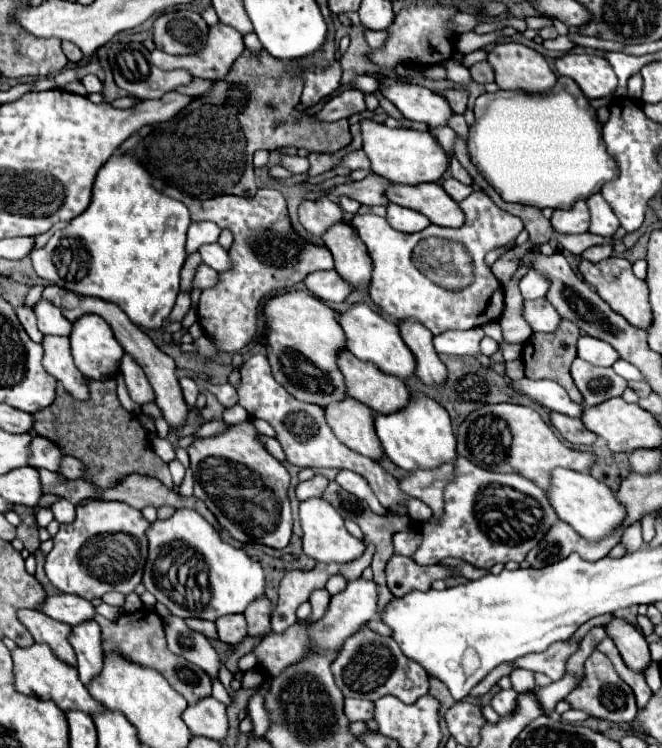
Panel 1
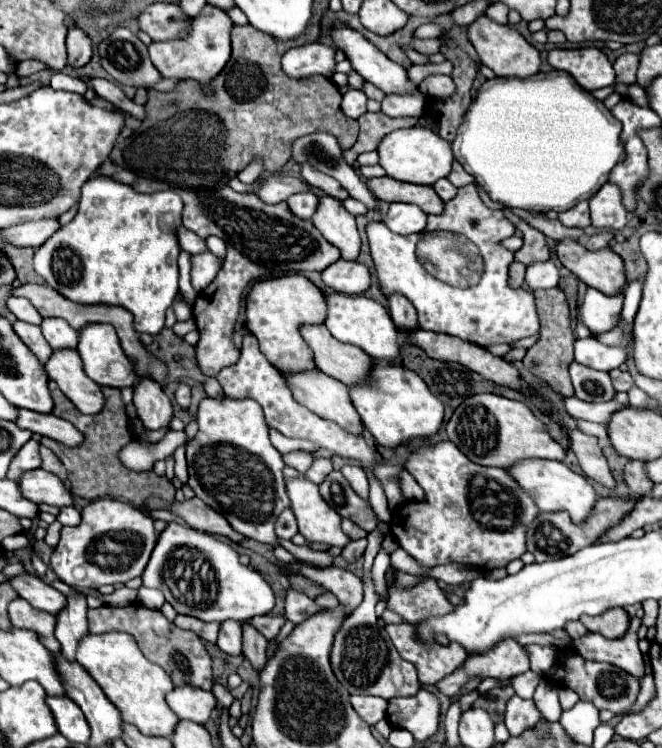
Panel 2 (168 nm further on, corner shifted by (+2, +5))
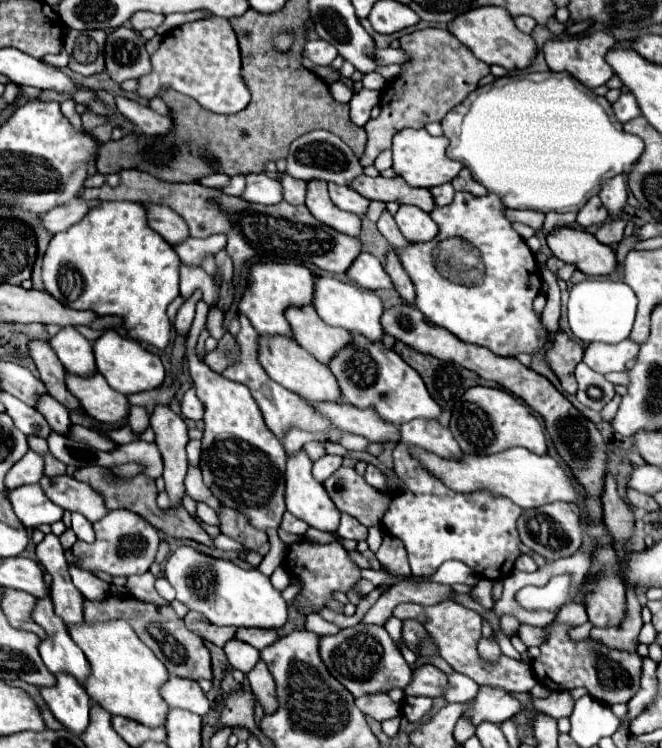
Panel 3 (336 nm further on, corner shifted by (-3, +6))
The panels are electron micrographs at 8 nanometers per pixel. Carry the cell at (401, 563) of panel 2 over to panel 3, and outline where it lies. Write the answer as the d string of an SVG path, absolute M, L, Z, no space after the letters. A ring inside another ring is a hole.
M386 534L384 540L382 540L382 546L376 552L376 558L392 574L396 574L396 576L410 576L408 554L404 550L404 544L398 538Z

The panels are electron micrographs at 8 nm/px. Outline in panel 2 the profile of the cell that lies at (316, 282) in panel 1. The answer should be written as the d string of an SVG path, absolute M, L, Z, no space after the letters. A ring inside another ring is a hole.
M343 259L329 265L329 269L323 269L321 279L329 289L345 295L359 295L371 285L371 275L365 265Z

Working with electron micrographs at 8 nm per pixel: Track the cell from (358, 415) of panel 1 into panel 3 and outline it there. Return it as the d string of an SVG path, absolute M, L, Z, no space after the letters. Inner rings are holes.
M260 336L258 338L258 360L274 382L296 392L308 402L314 402L314 400L338 402L340 400L338 382L334 380L326 364L320 364L318 360L314 360L314 356L310 356L302 346L296 344L296 340L288 336Z

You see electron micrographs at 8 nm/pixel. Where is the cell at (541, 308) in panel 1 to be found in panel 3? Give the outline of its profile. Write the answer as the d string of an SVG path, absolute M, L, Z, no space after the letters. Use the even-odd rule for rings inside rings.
M456 192L452 204L432 210L432 218L440 226L438 234L446 234L444 238L464 238L480 250L484 278L480 284L470 286L444 278L432 260L432 250L438 246L440 236L426 244L410 244L410 248L398 250L398 256L414 282L416 308L426 316L426 320L446 328L458 340L488 348L496 356L540 352L548 342L548 330L532 308L532 302L542 288L538 262L526 242L506 220L504 204L498 196L488 194L478 198L470 192Z

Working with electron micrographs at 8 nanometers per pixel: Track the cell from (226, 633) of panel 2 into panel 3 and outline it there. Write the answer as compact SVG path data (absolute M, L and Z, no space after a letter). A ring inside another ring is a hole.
M232 638L224 646L224 652L226 652L230 666L244 672L244 674L248 674L250 668L254 668L254 664L258 664L258 660L260 660L260 652L256 648L252 648L250 644L244 644L236 638Z

